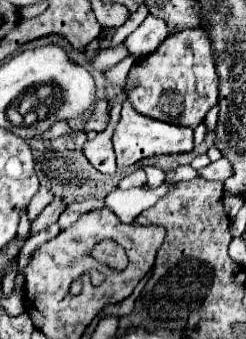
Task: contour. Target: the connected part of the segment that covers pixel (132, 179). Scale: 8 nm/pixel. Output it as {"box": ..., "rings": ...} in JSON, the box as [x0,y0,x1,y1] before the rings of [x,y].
{"box":[120,168,146,188],"rings":[[[138,168],[136,172],[132,172],[132,174],[128,174],[126,178],[122,178],[120,180],[120,188],[132,188],[132,186],[142,186],[146,182],[146,174],[144,174],[144,170],[142,168]]]}

